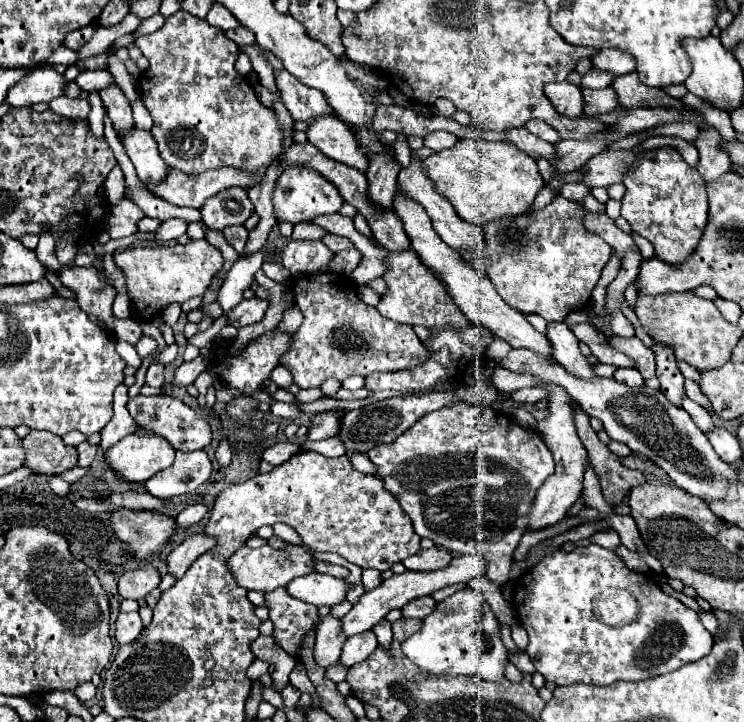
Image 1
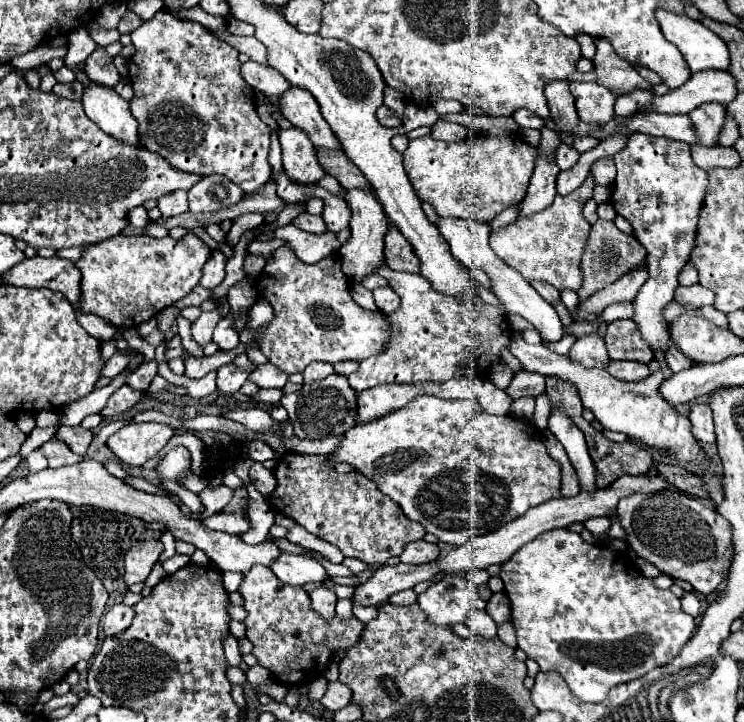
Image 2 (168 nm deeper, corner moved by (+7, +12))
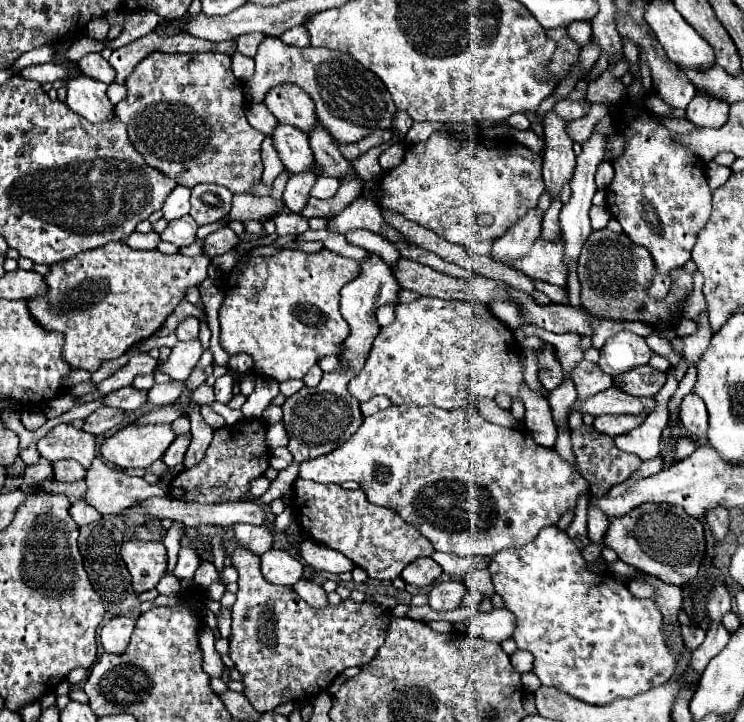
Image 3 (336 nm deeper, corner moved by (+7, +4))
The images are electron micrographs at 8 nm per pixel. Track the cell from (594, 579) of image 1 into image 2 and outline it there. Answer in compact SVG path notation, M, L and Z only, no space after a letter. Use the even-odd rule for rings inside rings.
M557 528L553 532L543 532L541 536L537 536L537 540L533 540L533 542L525 544L523 548L519 548L509 558L509 562L505 562L501 566L501 574L499 576L501 576L503 584L505 584L505 592L507 592L509 600L511 600L511 622L515 624L515 630L517 630L517 648L521 648L531 660L535 660L539 664L541 672L549 672L549 670L559 672L567 680L569 688L585 702L601 702L607 696L609 688L613 688L617 684L623 684L623 682L629 682L629 680L635 680L635 678L641 678L649 670L671 662L679 654L681 646L697 630L693 616L689 616L689 614L685 614L681 610L679 598L671 590L661 590L661 588L657 588L653 584L651 578L641 576L633 568L625 568L625 562L613 558L613 550L607 548L607 544L589 544L579 534L563 530L563 528Z

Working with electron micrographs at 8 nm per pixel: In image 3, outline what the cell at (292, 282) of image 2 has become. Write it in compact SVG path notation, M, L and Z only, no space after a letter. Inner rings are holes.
M283 250L275 256L249 256L247 252L239 254L239 260L237 260L237 266L239 268L239 274L237 274L237 284L235 286L229 286L225 288L225 298L223 298L223 304L219 308L219 324L221 324L221 346L227 354L249 354L253 358L253 372L259 374L259 376L267 376L267 378L275 378L277 382L283 382L283 380L289 380L289 378L303 378L309 368L313 364L317 364L319 358L323 356L337 356L341 354L341 344L345 342L345 336L349 336L349 326L347 322L343 320L341 312L339 312L339 292L341 288L345 286L347 280L353 280L359 276L359 262L355 260L349 260L349 258L343 258L339 254L333 254L329 250L321 250L317 254L305 254L305 252L299 252L299 250Z

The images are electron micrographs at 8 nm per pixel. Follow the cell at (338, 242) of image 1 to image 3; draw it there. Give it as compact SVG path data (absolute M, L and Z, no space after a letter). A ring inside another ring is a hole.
M279 212L277 216L273 216L273 222L277 224L277 234L279 236L303 234L305 230L309 230L307 218L303 218L301 214L293 214L293 212Z

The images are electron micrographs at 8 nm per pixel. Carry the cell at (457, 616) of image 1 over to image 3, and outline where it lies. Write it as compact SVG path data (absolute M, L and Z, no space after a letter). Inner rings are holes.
M459 580L437 582L429 592L429 606L433 610L455 610L461 606L463 594L465 594L465 582Z

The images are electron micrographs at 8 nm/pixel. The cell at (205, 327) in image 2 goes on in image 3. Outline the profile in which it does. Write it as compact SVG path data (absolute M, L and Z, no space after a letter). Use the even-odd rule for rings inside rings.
M189 340L189 342L179 342L169 358L165 362L159 362L155 372L163 372L163 374L169 374L173 380L185 380L193 366L197 364L197 360L201 358L203 354L203 348L201 348L201 342L199 340Z

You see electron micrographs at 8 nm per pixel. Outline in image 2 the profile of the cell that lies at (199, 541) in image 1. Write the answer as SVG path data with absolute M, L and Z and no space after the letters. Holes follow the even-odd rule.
M213 514L209 518L201 520L203 526L211 528L211 530L219 530L219 532L227 532L227 534L237 534L241 536L243 532L247 532L249 528L249 520L241 514Z

